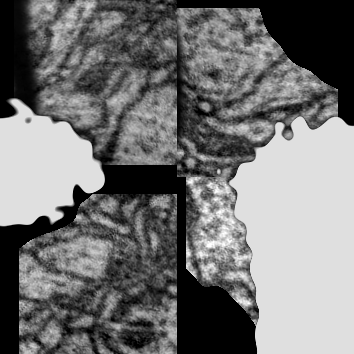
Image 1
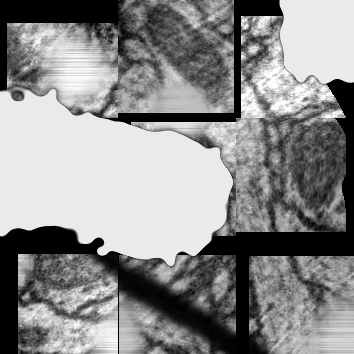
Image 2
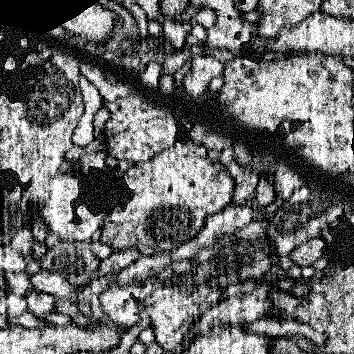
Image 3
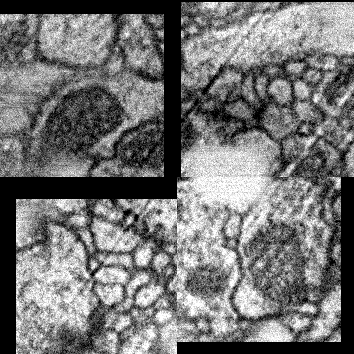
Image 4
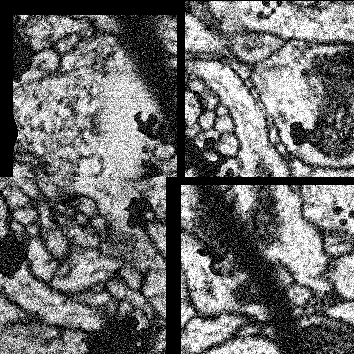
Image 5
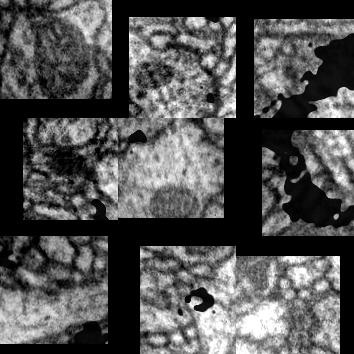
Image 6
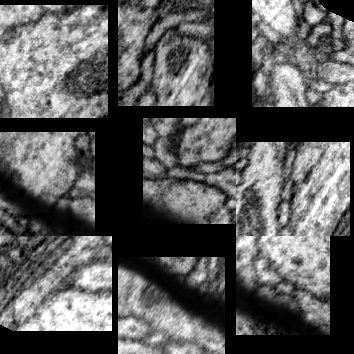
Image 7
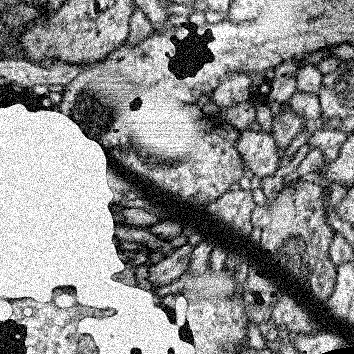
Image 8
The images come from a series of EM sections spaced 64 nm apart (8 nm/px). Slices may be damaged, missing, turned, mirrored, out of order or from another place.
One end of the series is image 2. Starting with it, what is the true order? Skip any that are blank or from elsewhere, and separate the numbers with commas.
2, 8, 4, 6, 3, 1, 7, 5

